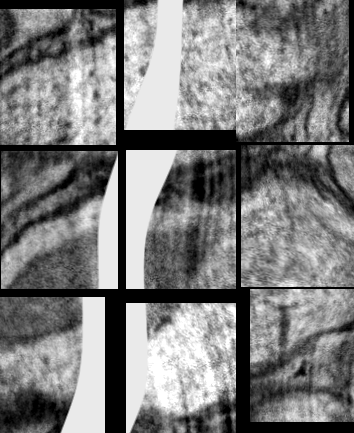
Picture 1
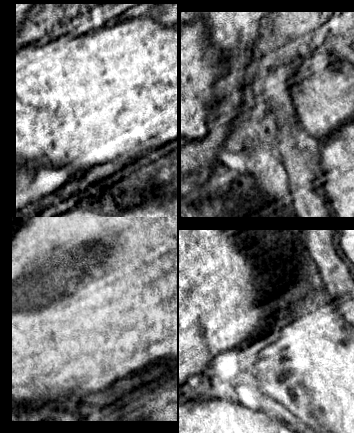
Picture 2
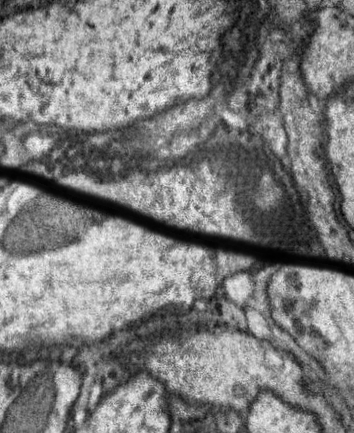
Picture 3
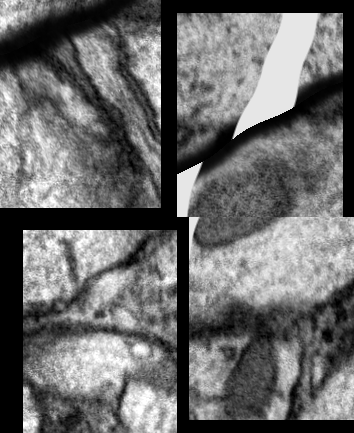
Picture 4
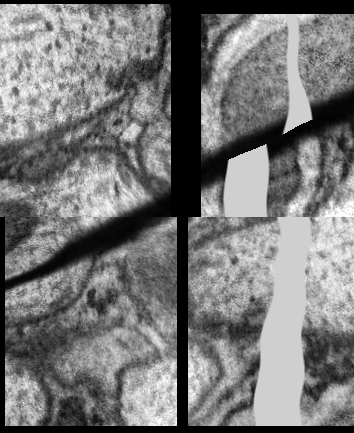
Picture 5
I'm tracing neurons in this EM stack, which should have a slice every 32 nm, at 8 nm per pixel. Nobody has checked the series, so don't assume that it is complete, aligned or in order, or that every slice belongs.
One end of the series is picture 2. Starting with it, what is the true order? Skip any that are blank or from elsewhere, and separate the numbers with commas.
2, 3, 4, 1, 5

